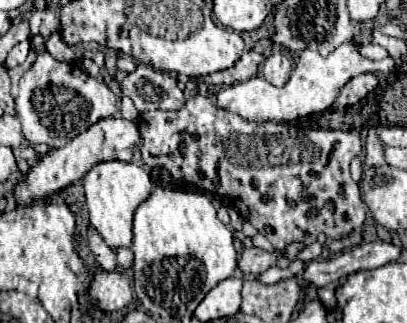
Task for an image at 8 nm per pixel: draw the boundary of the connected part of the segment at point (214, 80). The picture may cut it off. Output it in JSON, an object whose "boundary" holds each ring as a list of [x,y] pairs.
{"boundary":[[[246,51],[234,67],[206,75],[206,77],[202,77],[202,81],[212,83],[212,85],[232,85],[238,81],[246,81],[246,79],[258,75],[258,67],[260,67],[260,63],[264,63],[264,59],[266,57],[258,51]]]}

